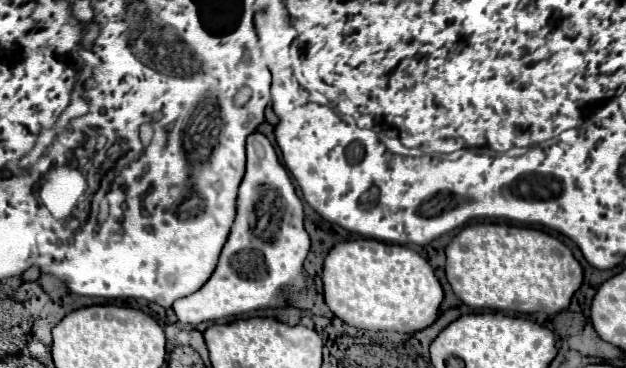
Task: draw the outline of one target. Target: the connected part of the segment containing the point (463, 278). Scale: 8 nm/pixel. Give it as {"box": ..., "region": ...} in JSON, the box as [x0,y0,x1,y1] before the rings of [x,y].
{"box":[446,222,582,314],"region":[[[482,222],[468,225],[452,238],[446,246],[446,278],[454,294],[470,308],[492,308],[520,314],[558,314],[570,306],[572,294],[582,284],[582,266],[572,256],[570,248],[564,246],[558,238],[546,234],[544,230]]]}

